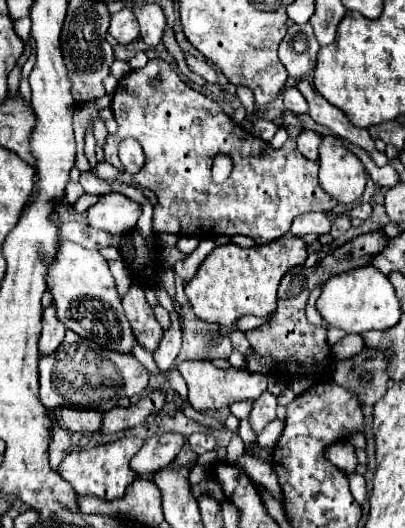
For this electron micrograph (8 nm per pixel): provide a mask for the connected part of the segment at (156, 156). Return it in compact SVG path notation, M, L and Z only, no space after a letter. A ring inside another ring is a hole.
M150 59L144 69L130 71L118 81L118 87L112 95L112 105L110 105L114 119L118 123L118 131L114 135L108 135L106 145L104 145L104 161L112 163L118 171L124 171L124 165L118 159L118 145L126 137L134 137L146 155L146 163L140 173L134 175L136 185L150 189L158 203L154 207L152 215L152 235L144 237L138 229L132 229L122 235L120 239L120 257L126 261L128 269L134 273L134 285L130 285L128 293L122 297L122 307L126 311L126 317L134 329L134 335L142 347L148 351L154 351L160 345L160 339L164 335L162 327L158 325L154 311L150 303L146 301L144 293L138 293L138 289L144 289L150 279L156 279L164 271L164 261L162 261L162 245L160 245L160 235L164 233L176 233L176 235L194 235L194 237L234 237L234 235L248 235L256 239L258 243L270 243L274 239L280 239L284 233L288 233L292 221L310 211L330 211L338 205L334 197L330 197L318 183L318 163L316 161L306 161L306 157L298 151L296 141L288 139L280 149L274 149L270 143L264 143L256 135L250 135L244 127L234 123L224 109L208 99L206 95L190 89L178 73L160 59ZM218 151L224 151L232 157L234 161L234 171L228 177L226 183L218 185L212 181L212 161Z

